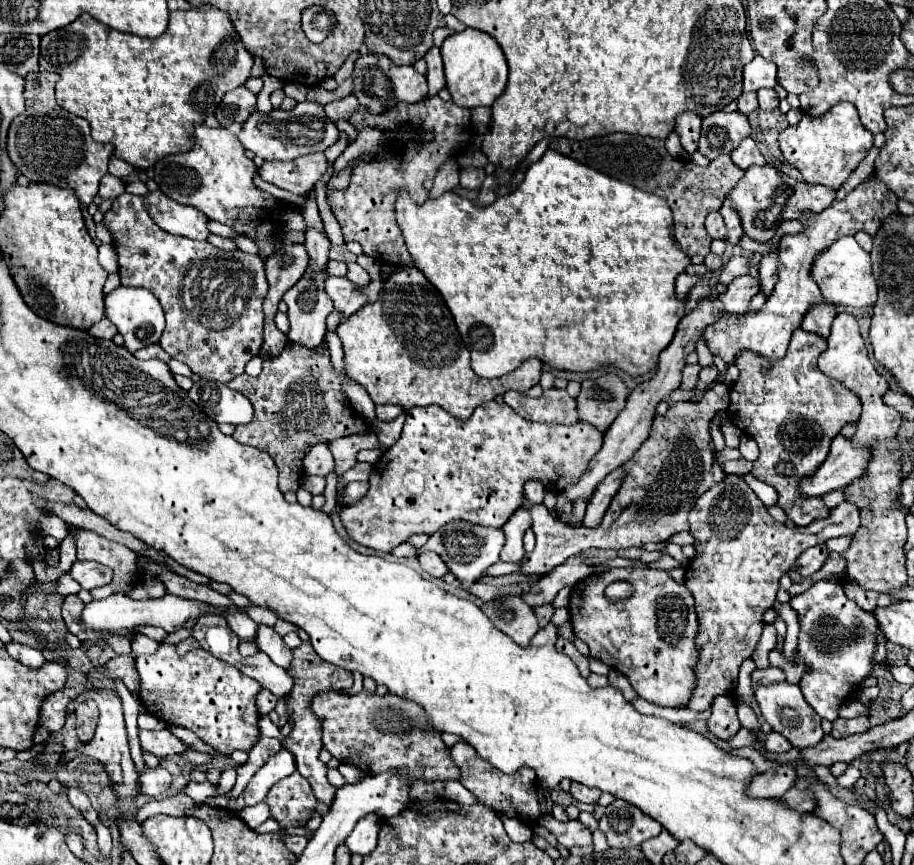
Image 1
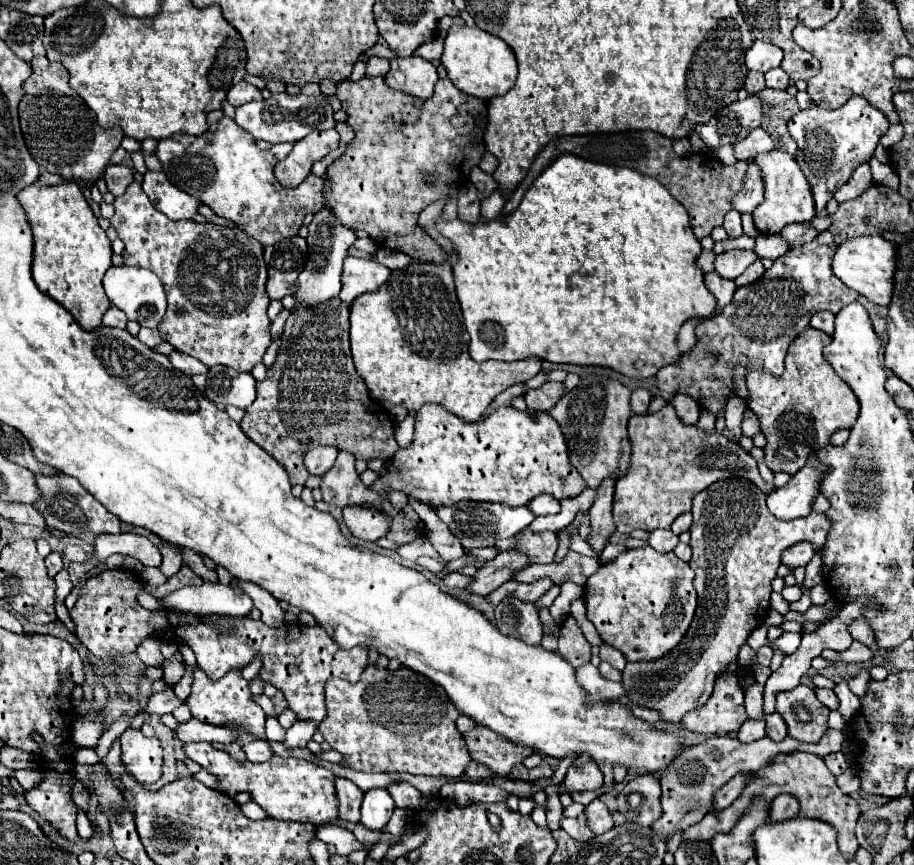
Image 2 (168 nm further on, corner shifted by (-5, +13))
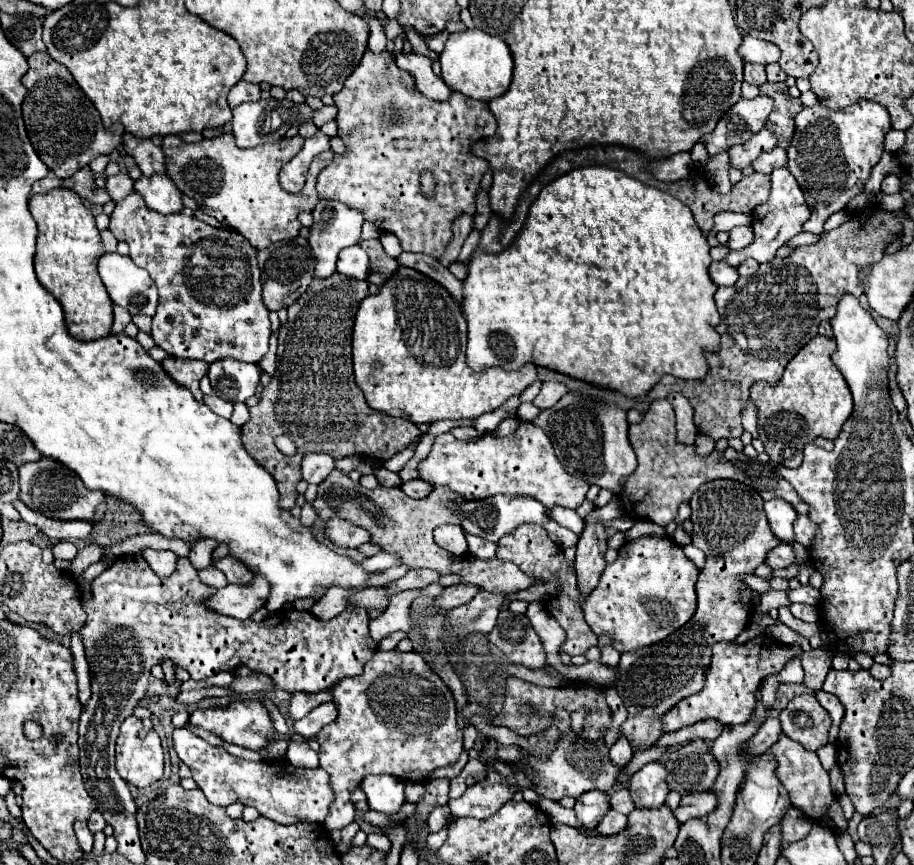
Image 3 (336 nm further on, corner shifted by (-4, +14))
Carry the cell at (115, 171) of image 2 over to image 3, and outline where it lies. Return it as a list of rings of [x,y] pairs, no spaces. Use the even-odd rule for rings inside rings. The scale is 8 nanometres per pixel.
[[[116,174],[116,176],[106,178],[106,192],[110,194],[110,198],[114,202],[128,196],[134,190],[132,186],[134,186],[134,182],[132,182],[132,178],[128,174]]]

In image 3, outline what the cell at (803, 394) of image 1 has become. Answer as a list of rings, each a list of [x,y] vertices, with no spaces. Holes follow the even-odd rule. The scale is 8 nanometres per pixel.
[[[818,334],[788,362],[776,386],[766,382],[756,382],[752,386],[750,400],[758,410],[758,436],[772,462],[798,468],[806,444],[814,442],[818,436],[834,440],[840,434],[842,424],[852,412],[852,392],[832,362],[834,352],[836,342]]]

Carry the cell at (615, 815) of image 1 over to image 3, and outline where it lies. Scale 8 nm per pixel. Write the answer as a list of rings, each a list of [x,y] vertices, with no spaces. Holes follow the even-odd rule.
[[[650,762],[630,778],[630,792],[636,808],[658,808],[664,804],[670,788],[664,784],[666,768],[662,762]]]

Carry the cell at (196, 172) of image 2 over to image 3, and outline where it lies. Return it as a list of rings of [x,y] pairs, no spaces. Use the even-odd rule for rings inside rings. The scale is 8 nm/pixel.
[[[230,132],[218,138],[204,138],[196,144],[186,144],[180,136],[164,136],[162,142],[168,178],[178,186],[178,190],[190,196],[204,214],[214,216],[218,222],[242,234],[256,250],[264,250],[278,240],[296,238],[302,228],[298,214],[312,212],[312,208],[320,202],[316,192],[316,176],[324,166],[328,166],[328,162],[332,162],[334,152],[330,150],[318,154],[312,160],[310,178],[298,194],[284,192],[278,182],[280,168],[294,158],[302,146],[304,138],[294,136],[274,144],[242,150],[236,146]]]

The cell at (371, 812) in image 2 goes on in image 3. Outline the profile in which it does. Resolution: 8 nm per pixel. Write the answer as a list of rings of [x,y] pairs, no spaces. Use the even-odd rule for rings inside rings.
[[[378,774],[378,776],[364,776],[360,788],[368,796],[368,806],[370,810],[378,810],[384,814],[396,814],[402,804],[406,802],[404,798],[404,780],[398,780],[396,776],[388,774]]]

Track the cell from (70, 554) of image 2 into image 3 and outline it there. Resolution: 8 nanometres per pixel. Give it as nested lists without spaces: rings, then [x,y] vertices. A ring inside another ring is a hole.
[[[56,542],[52,544],[52,554],[54,558],[62,558],[62,560],[74,560],[78,550],[72,542]]]

